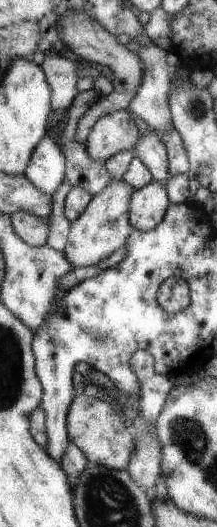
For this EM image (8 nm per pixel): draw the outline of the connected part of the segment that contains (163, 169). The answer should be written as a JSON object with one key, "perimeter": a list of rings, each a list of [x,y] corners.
{"perimeter":[[[155,129],[141,135],[141,141],[137,143],[136,152],[149,166],[154,179],[167,185],[171,179],[170,161],[167,145],[161,139],[160,133]]]}

